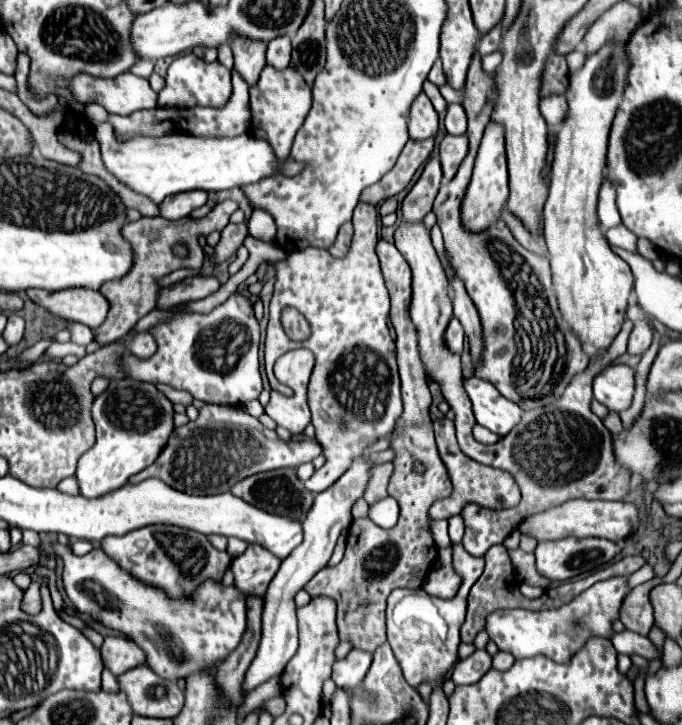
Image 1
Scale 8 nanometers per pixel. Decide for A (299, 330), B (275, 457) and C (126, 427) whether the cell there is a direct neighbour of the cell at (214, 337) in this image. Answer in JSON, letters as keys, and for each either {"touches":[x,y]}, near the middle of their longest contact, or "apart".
{"A":"apart","B":{"touches":[216,404]},"C":{"touches":[141,380]}}

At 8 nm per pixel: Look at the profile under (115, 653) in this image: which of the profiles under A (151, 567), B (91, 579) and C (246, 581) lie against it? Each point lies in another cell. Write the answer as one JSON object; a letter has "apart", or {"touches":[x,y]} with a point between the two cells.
{"A":"apart","B":{"touches":[139,647]},"C":"apart"}

